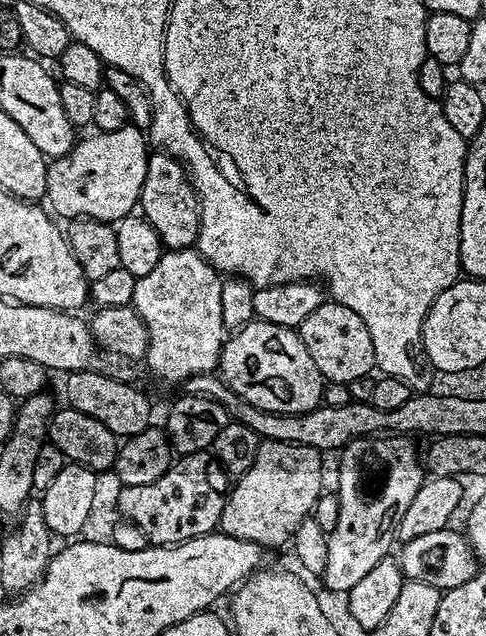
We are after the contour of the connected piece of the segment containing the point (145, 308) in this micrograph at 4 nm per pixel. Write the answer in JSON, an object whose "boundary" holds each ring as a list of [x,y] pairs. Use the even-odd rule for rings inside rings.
{"boundary":[[[197,248],[171,249],[148,271],[148,275],[137,278],[134,283],[134,310],[144,319],[148,327],[148,351],[144,365],[150,368],[154,377],[162,381],[185,382],[188,377],[198,377],[202,373],[213,374],[222,360],[222,346],[228,336],[224,327],[224,315],[220,315],[220,291],[223,278],[213,265],[209,265]]]}

